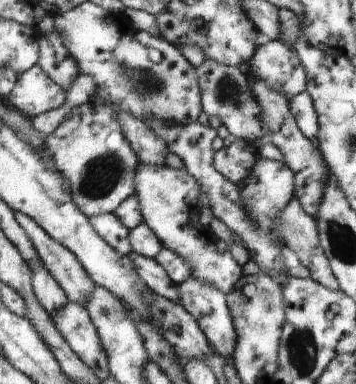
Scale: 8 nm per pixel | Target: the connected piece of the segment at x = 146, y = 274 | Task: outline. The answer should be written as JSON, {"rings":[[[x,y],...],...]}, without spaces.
{"rings":[[[131,251],[128,257],[131,257],[133,266],[146,288],[160,297],[179,303],[177,284],[169,278],[166,270],[155,259],[147,258],[134,251]]]}

